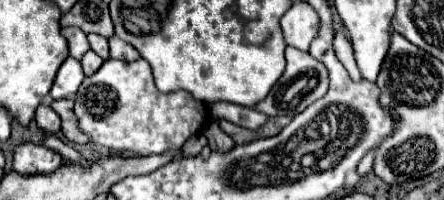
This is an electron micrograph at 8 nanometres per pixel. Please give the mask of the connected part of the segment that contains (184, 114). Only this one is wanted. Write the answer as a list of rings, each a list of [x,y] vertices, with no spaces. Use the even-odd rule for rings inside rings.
[[[143,58],[135,62],[103,62],[103,66],[93,76],[87,76],[79,86],[73,112],[77,116],[79,130],[83,130],[93,144],[115,152],[133,152],[135,156],[181,150],[191,136],[203,132],[209,118],[207,106],[199,100],[195,114],[195,98],[185,90],[161,96],[155,88],[151,68]]]

